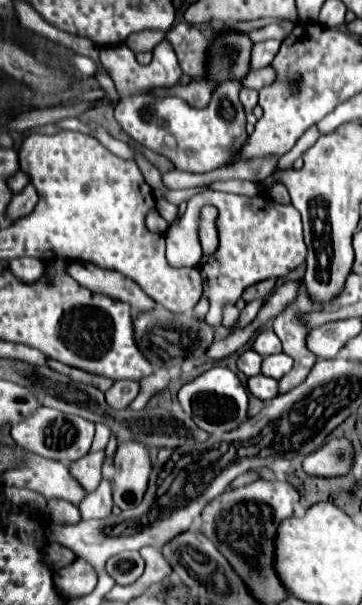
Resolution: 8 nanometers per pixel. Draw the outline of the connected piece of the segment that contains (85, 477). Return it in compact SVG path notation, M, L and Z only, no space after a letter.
M93 452L69 464L71 476L81 484L81 488L85 488L87 494L93 492L101 482L103 458L105 458L105 452Z

